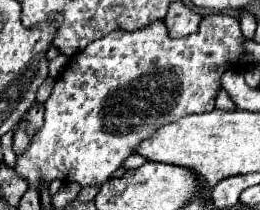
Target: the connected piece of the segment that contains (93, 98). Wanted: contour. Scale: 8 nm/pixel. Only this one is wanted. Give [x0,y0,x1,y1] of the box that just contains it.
[16,16,244,188]

